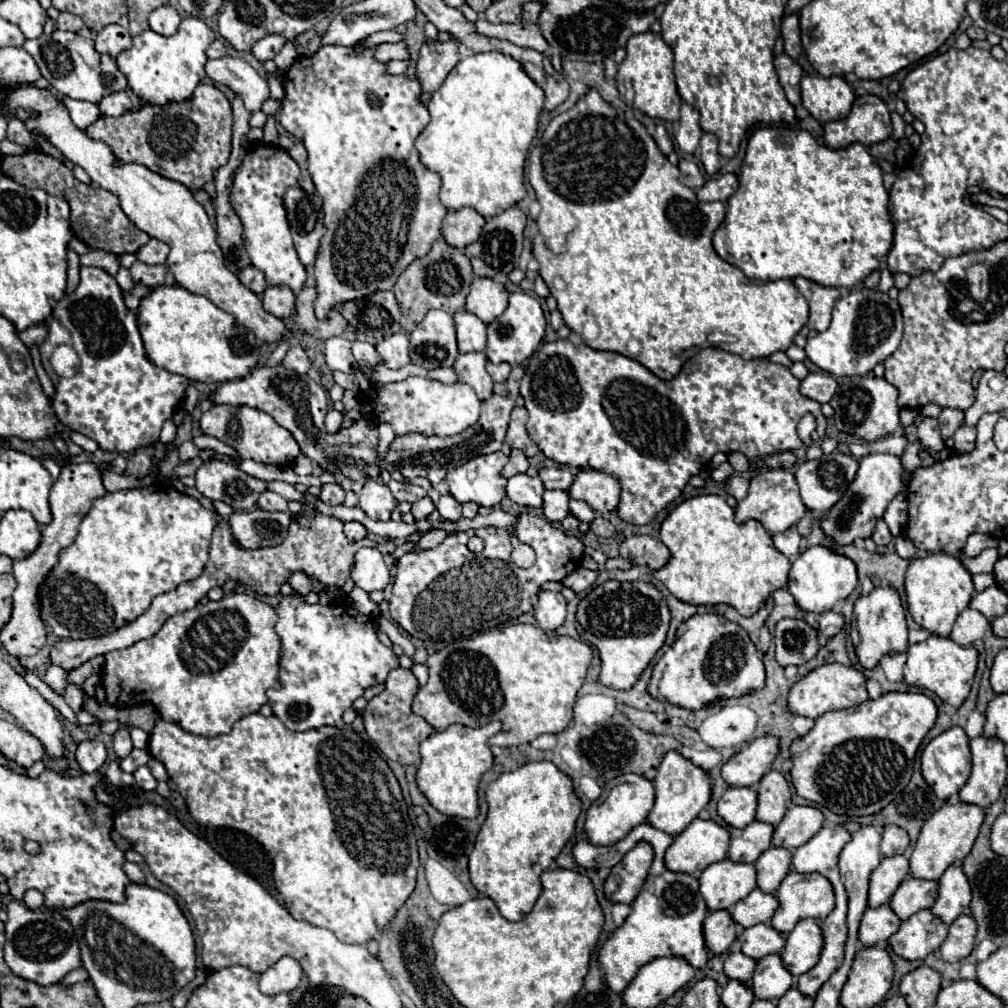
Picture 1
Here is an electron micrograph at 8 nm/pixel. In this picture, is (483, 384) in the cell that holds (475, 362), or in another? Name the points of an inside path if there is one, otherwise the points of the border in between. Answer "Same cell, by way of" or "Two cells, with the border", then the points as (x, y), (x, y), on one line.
Same cell, by way of (475, 375)

